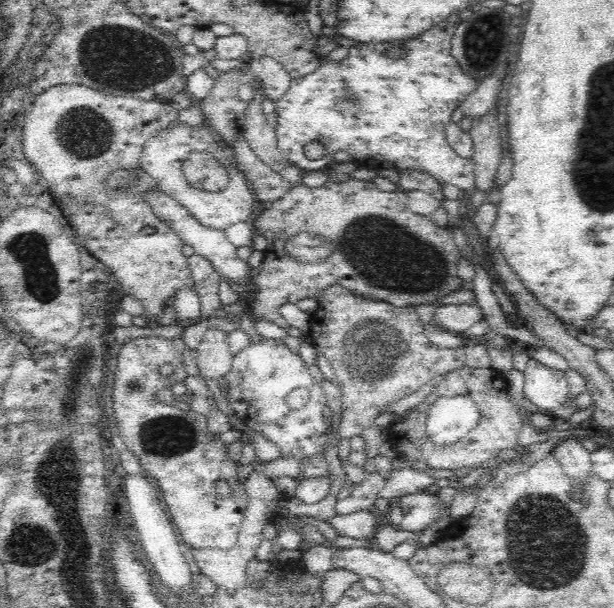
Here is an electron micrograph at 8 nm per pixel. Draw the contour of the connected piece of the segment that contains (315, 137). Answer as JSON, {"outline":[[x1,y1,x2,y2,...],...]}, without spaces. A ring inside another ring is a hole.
{"outline":[[443,21,430,27,422,35,405,41,356,43,343,61,323,64,313,73,294,79,285,95,275,104,279,116,276,138,285,159,305,173,326,171,334,164,333,153,346,151,351,155,349,159,355,159,363,163,363,167,374,170,379,167,396,171,399,175,406,170,428,173,440,185,457,187,470,201,477,190,475,162,471,157,457,155,446,140,446,128,451,121,452,112,460,107,479,82,472,75,467,75,451,54,456,27,449,21],[393,47,405,48,407,55,403,59,386,57,385,51],[313,141,321,143,325,149,321,159,311,160,305,156,305,145]]}

